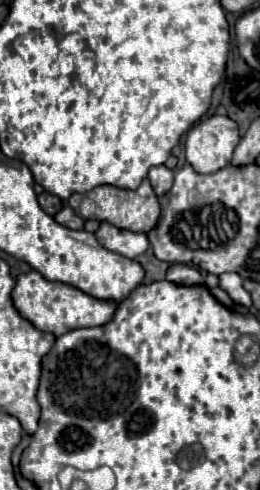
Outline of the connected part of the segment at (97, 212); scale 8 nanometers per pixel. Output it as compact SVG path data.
M143 180L137 190L121 190L115 186L97 186L95 190L87 194L73 194L69 198L69 206L81 214L83 218L95 218L99 222L109 222L121 230L131 230L131 232L151 232L157 226L157 220L161 216L161 206L159 200L149 184L149 180Z

